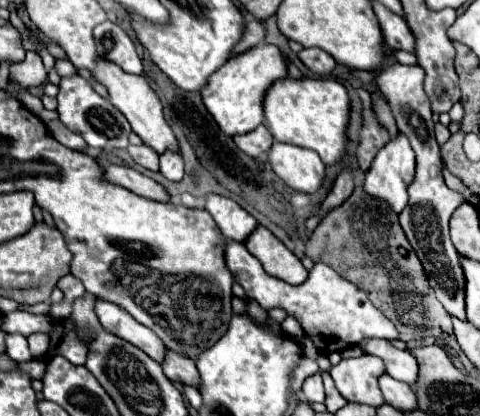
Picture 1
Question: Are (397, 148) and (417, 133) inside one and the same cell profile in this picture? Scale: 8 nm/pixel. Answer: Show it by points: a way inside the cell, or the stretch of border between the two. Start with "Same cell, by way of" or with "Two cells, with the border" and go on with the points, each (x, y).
Two cells, with the border (399, 134), (405, 135), (405, 138), (408, 138), (414, 150), (416, 162), (415, 179), (408, 187), (408, 206), (399, 214)

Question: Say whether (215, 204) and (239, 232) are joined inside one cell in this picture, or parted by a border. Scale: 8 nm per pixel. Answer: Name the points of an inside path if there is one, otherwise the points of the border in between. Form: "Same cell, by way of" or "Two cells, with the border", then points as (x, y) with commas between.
Same cell, by way of (224, 213), (231, 231)

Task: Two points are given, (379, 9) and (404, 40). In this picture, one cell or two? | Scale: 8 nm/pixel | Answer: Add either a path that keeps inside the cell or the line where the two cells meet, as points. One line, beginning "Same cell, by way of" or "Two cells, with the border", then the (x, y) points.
Same cell, by way of (390, 28)

